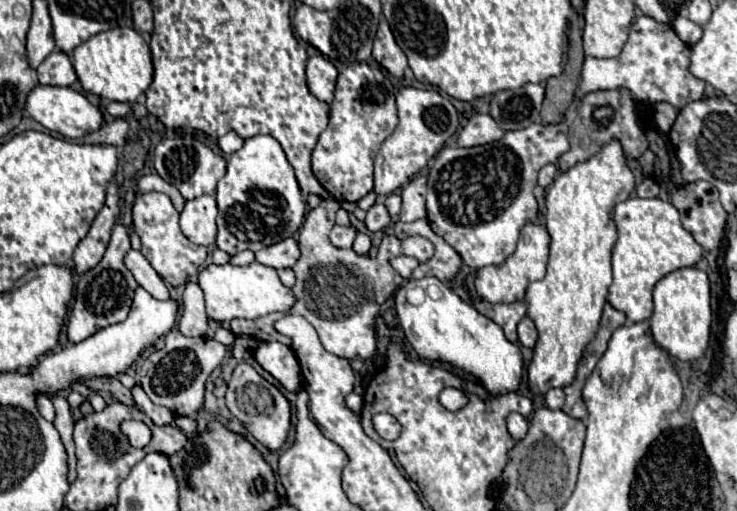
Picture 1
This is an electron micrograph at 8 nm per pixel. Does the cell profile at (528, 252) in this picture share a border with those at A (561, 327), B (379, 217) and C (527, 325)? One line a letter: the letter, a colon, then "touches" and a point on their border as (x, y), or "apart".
A: touches (547, 261)
B: apart
C: apart

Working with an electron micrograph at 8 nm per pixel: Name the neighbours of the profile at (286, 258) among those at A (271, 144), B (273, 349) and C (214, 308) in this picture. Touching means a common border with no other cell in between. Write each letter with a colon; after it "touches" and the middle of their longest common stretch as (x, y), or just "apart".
A: touches (273, 243)
B: apart
C: touches (266, 265)

